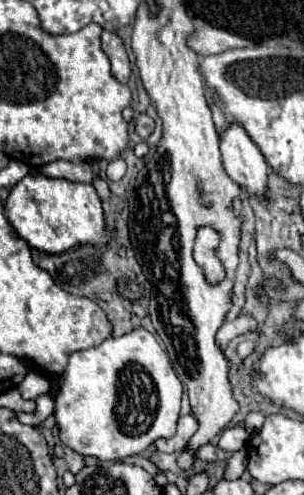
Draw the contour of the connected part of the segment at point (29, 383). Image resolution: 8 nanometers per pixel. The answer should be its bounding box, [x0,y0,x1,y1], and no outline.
[19,370,51,400]

